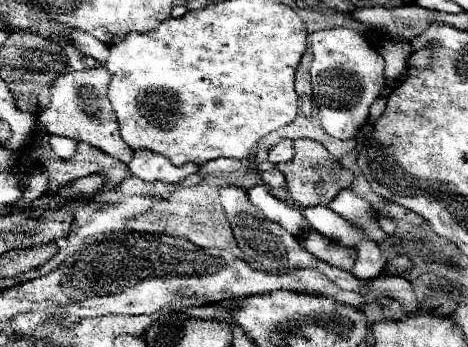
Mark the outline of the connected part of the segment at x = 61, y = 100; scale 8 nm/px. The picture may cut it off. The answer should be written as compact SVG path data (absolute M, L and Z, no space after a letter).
M104 64L82 72L74 72L74 78L64 78L64 76L56 78L50 92L52 94L50 104L38 114L37 120L48 134L68 136L72 140L92 144L110 154L112 158L118 158L120 162L128 164L132 158L132 148L128 148L120 138L116 114L106 96L108 84L110 84L110 74Z

